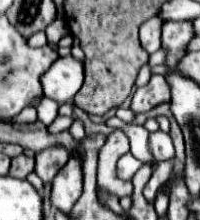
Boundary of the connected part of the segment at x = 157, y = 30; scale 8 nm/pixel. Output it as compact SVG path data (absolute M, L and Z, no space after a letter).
M154 16L142 23L140 27L140 43L146 49L146 53L154 53L162 47L161 27L163 21L158 16Z

